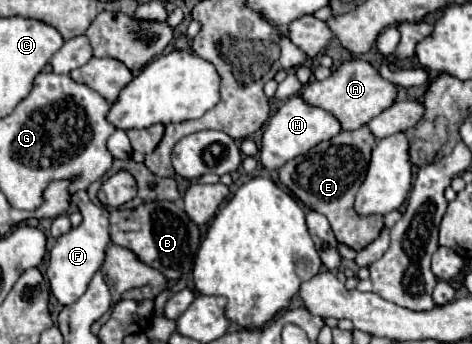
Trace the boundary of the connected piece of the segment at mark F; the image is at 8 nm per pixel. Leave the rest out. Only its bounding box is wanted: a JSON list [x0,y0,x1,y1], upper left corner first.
[46,192,110,304]

